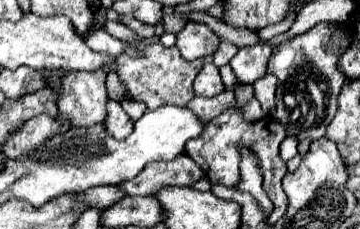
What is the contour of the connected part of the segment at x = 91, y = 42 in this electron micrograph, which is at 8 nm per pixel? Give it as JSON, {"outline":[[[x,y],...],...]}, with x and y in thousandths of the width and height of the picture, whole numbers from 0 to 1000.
{"outline":[[[283,122],[250,131],[233,175],[239,175],[239,192],[244,192],[256,218],[306,236],[311,253],[322,253],[328,236],[344,236],[344,227],[367,227],[367,201],[361,201],[361,192],[311,166],[311,157],[306,157],[294,131],[283,131]]]}

